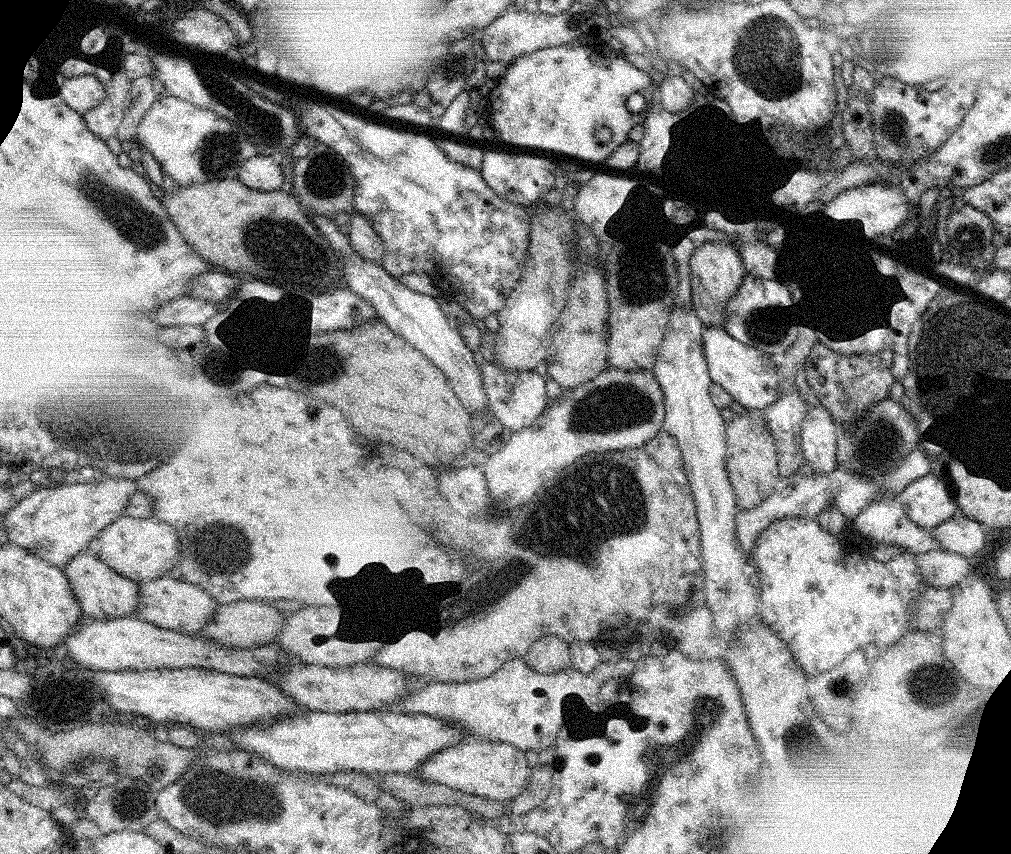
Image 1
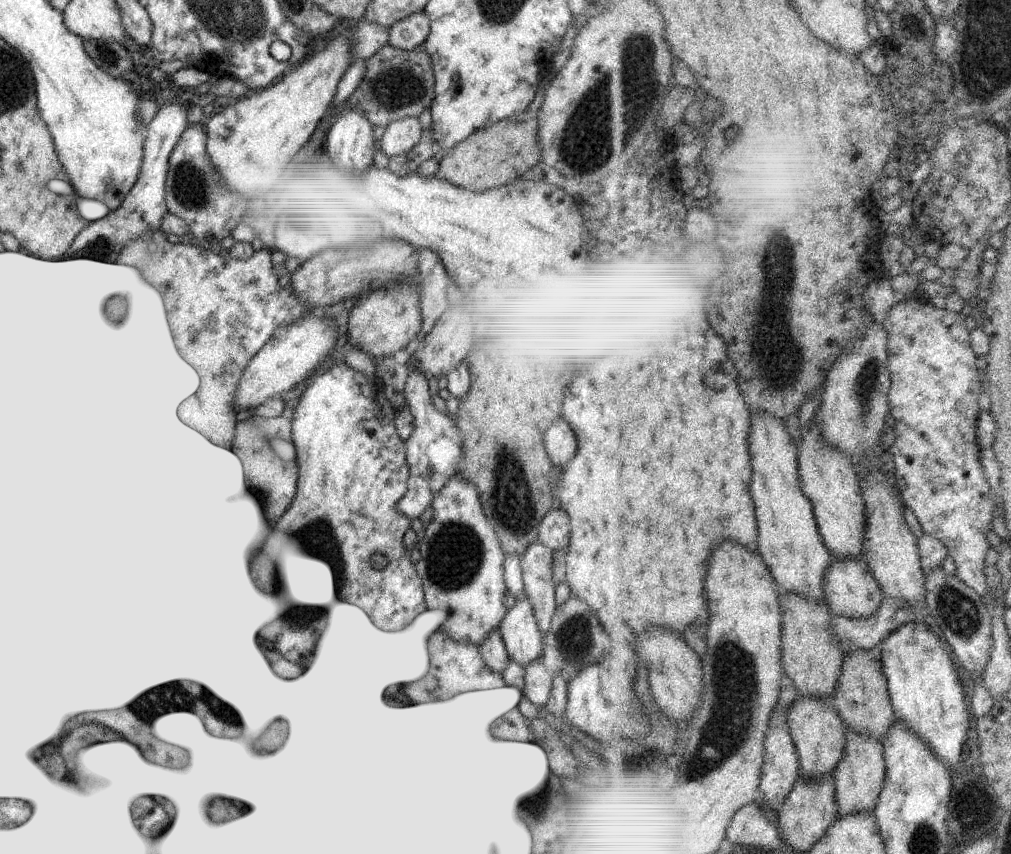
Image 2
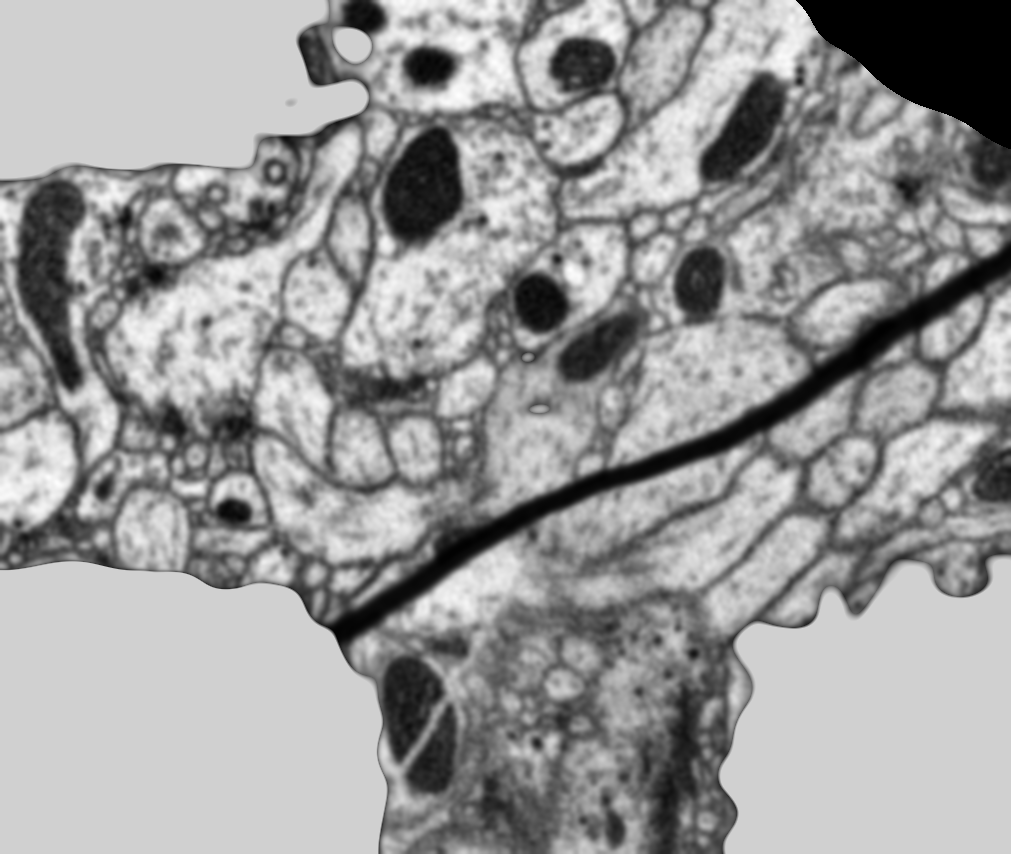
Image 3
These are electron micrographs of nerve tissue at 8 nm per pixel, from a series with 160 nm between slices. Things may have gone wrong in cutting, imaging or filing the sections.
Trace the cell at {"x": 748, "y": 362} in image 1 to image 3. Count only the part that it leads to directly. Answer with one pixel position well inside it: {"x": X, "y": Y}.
{"x": 269, "y": 574}

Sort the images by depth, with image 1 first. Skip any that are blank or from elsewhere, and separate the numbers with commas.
1, 3, 2

